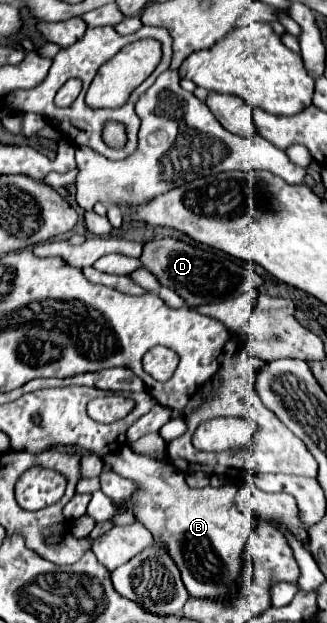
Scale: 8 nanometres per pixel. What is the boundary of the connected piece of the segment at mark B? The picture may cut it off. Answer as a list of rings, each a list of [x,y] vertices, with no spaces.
[[[127,445],[115,453],[101,455],[101,461],[111,471],[131,479],[137,485],[137,491],[133,491],[129,499],[115,503],[98,490],[92,494],[87,515],[95,521],[107,521],[127,511],[133,513],[133,517],[143,523],[159,543],[169,547],[169,555],[173,555],[191,597],[225,603],[235,601],[239,595],[239,579],[245,569],[245,543],[257,527],[257,515],[253,515],[253,511],[239,513],[235,509],[235,485],[227,483],[221,487],[189,489],[185,485],[185,475],[179,469],[143,455],[139,457]]]

